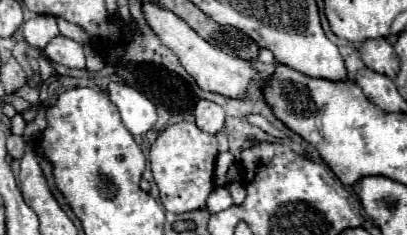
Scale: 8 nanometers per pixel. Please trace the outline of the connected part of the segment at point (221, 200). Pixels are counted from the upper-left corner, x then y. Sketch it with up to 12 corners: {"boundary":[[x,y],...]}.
{"boundary":[[215,188],[207,198],[211,214],[233,206],[225,188]]}

